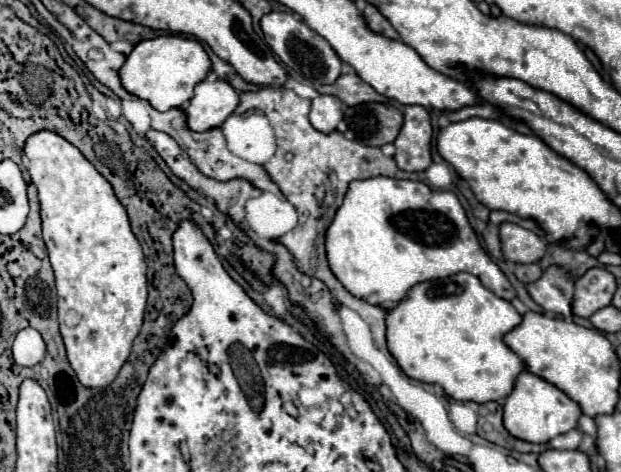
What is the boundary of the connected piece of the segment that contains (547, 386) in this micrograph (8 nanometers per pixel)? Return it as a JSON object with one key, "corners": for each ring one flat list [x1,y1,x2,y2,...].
{"corners":[[522,371,516,377,512,393,502,403,502,423,506,431,512,437,530,443,548,443,556,435,572,431,580,415,580,407,566,393,560,393,560,389,556,389,552,383,528,371]]}

